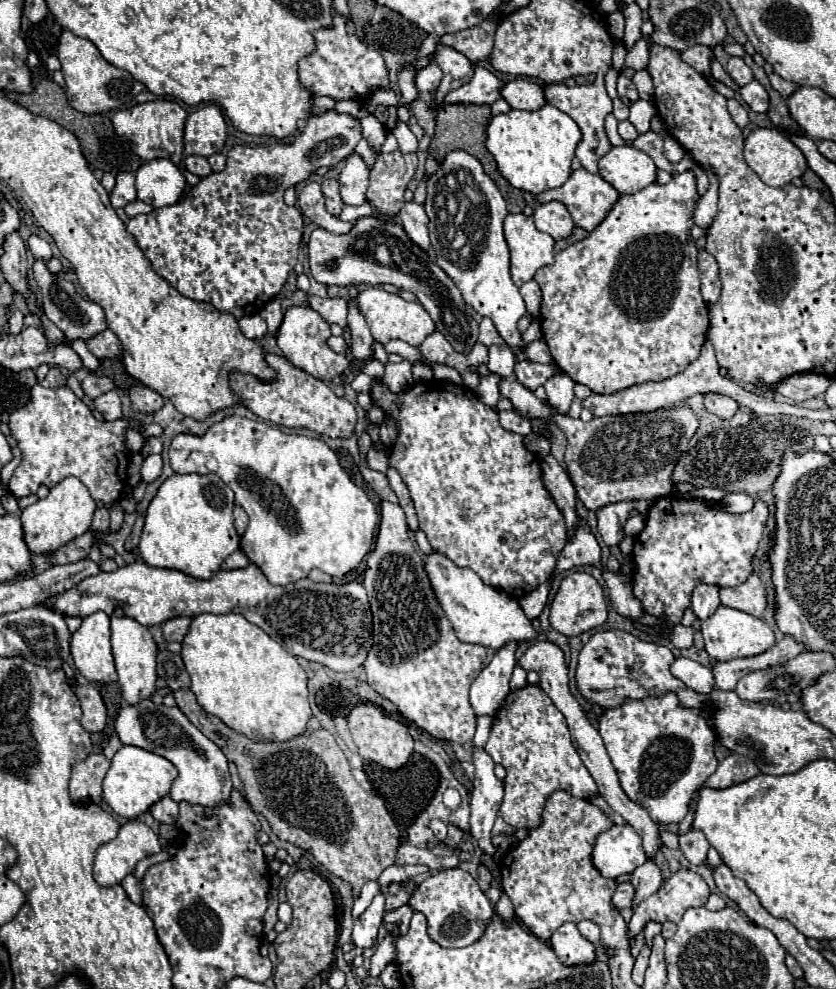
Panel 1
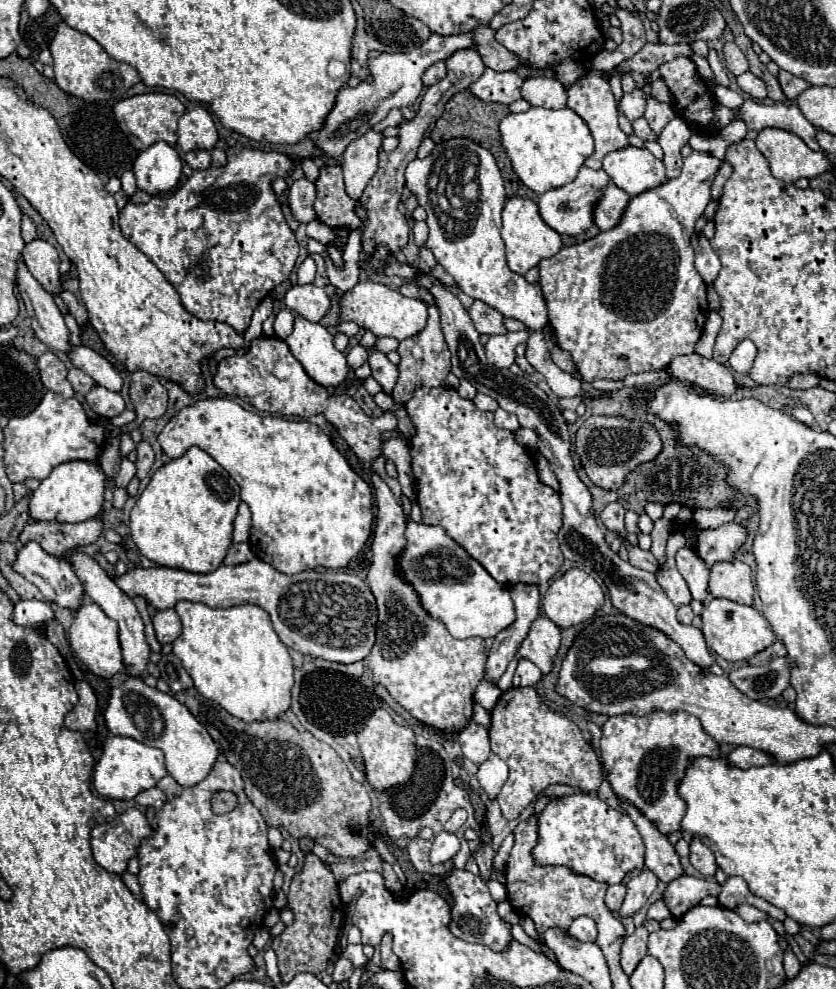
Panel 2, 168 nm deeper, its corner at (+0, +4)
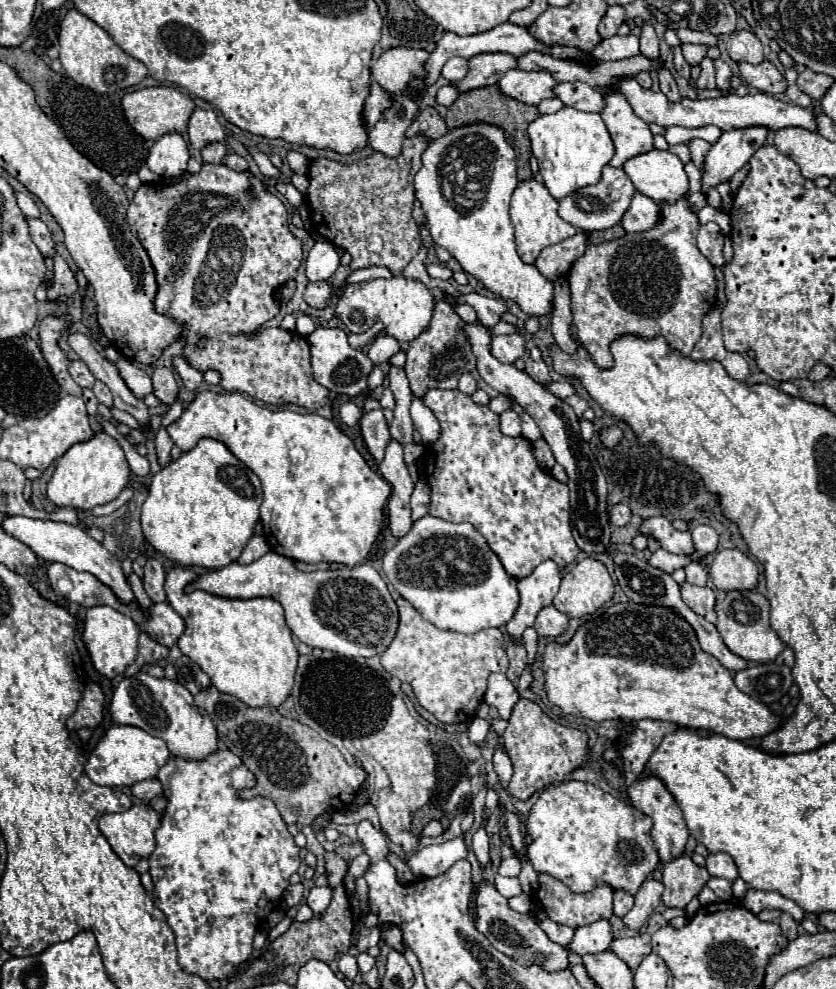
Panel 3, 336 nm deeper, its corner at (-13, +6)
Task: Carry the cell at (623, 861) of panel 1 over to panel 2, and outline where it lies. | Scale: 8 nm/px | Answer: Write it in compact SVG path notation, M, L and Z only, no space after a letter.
M576 793L554 799L538 815L538 833L540 841L534 847L534 859L540 865L566 865L608 885L622 883L624 875L634 869L644 869L644 843L632 819L594 795Z

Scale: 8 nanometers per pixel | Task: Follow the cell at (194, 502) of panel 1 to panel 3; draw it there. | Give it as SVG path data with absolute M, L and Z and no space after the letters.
M201 439L191 451L151 477L149 497L141 509L143 535L173 563L221 569L237 561L253 537L261 501L259 477L225 443Z

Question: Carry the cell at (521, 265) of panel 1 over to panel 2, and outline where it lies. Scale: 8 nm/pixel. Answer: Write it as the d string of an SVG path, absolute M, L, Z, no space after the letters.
M512 197L506 201L506 207L502 211L502 239L506 243L506 257L508 257L508 267L518 273L518 275L526 275L532 267L536 267L542 259L552 257L560 251L562 247L562 239L560 235L550 229L542 217L538 215L538 207L532 199L522 199L522 197Z

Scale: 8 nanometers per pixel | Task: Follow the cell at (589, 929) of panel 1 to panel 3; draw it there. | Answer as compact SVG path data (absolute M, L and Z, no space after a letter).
M597 921L575 929L575 935L569 943L569 951L581 957L587 953L601 953L609 949L611 939L613 939L613 933L611 933L609 921Z

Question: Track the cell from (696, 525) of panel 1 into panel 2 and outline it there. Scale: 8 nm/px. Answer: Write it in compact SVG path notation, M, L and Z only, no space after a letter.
M734 521L716 529L696 529L694 533L694 549L708 569L720 561L734 561L736 551L746 543L748 537L748 529L742 523Z

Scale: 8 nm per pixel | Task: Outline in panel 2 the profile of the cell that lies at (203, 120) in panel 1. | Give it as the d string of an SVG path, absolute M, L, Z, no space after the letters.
M196 107L186 111L178 121L178 147L188 153L194 149L214 149L218 141L218 131L210 111Z

